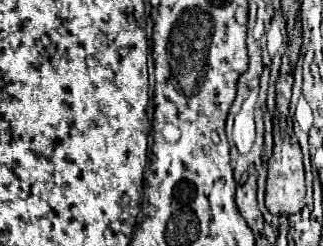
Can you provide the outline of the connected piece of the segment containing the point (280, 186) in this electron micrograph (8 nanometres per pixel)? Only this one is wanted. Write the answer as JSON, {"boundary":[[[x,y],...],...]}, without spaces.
{"boundary":[[[273,148],[267,170],[265,206],[271,214],[297,214],[305,206],[301,148]]]}

